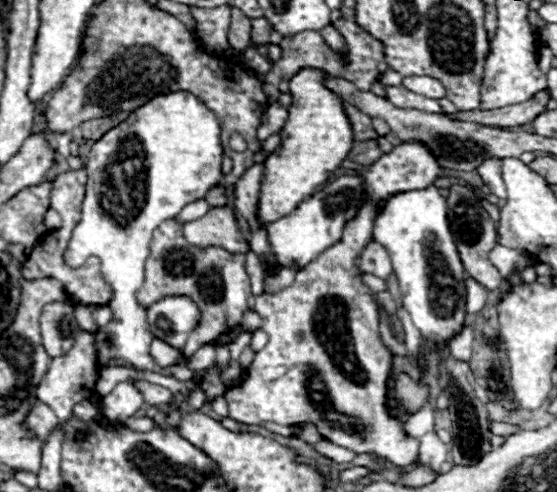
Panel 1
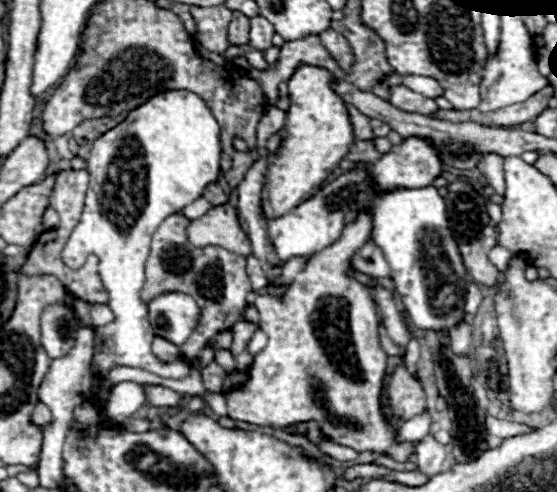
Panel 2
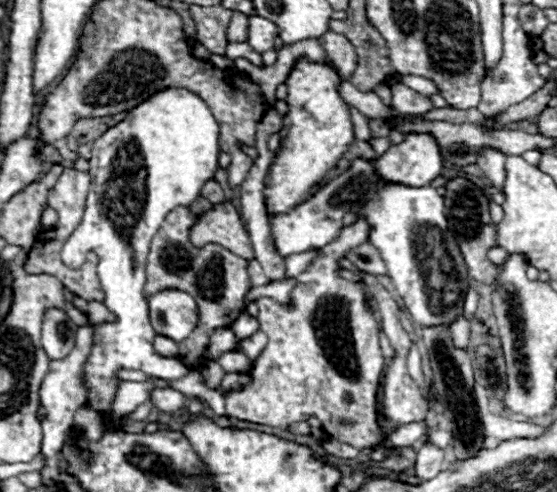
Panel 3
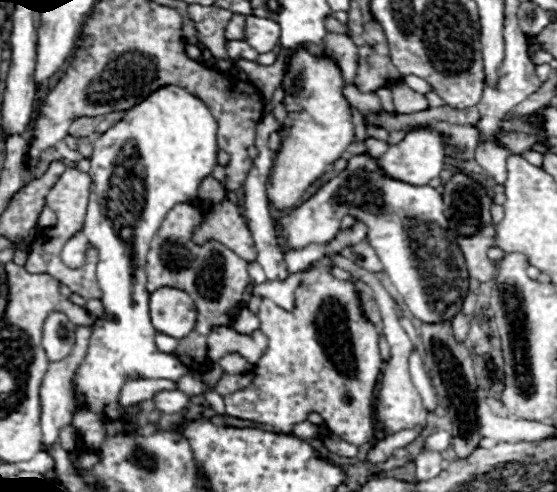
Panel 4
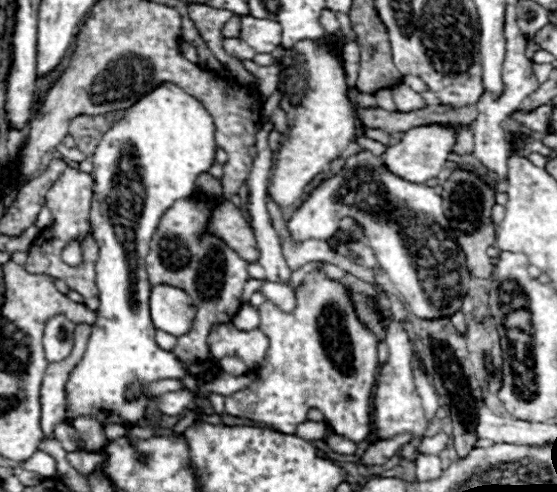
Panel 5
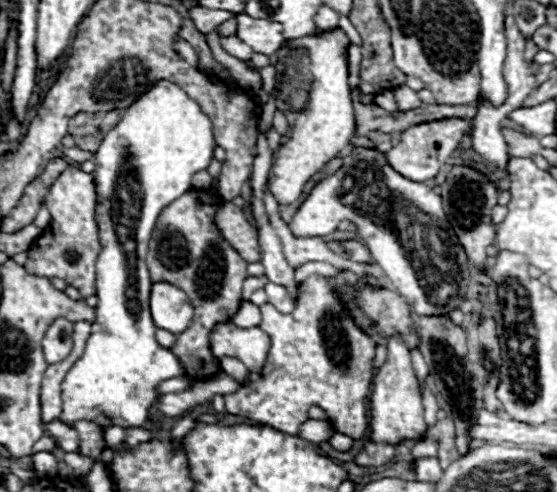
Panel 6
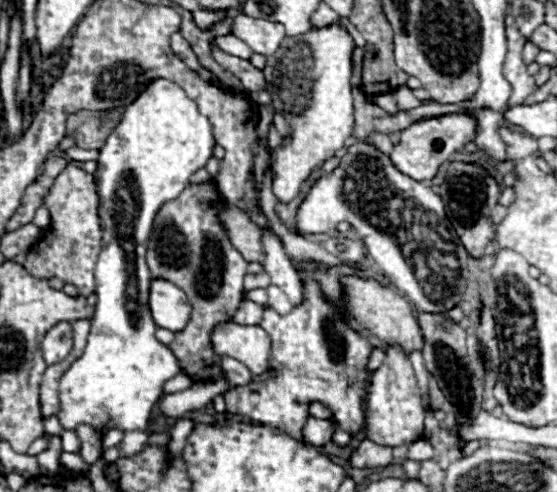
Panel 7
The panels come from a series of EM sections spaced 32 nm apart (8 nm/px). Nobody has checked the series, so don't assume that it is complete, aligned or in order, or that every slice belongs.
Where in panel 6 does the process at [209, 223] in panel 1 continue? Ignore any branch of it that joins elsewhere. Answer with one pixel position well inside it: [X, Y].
[230, 222]

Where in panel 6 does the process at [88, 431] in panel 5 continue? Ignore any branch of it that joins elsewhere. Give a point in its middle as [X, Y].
[92, 438]

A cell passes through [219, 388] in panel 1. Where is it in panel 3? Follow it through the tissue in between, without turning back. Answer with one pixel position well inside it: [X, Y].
[213, 374]

